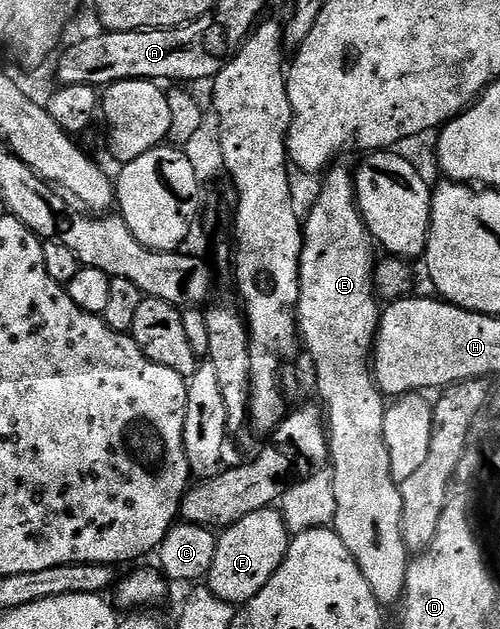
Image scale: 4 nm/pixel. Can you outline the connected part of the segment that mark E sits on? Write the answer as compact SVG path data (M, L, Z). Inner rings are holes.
M334 166L325 173L326 181L322 184L322 189L318 192L318 197L314 200L314 205L310 208L310 213L304 216L304 231L302 234L302 257L300 258L300 302L298 303L298 330L301 343L304 348L310 351L310 360L314 363L314 376L318 379L318 396L321 407L324 409L324 419L330 437L330 459L329 467L332 469L334 490L335 490L335 516L332 523L334 533L348 546L348 554L360 566L360 574L368 582L372 594L378 600L379 605L386 604L397 605L403 594L406 592L406 571L408 569L408 553L404 534L402 533L402 490L400 484L393 480L390 473L389 456L386 449L384 438L384 420L385 412L388 407L382 392L375 384L372 375L372 349L374 347L374 338L378 334L378 321L380 319L380 297L376 291L374 274L376 271L376 259L374 260L374 248L376 241L370 232L366 229L366 224L362 221L362 215L358 209L358 201L354 199L354 177L351 169L338 168Z

